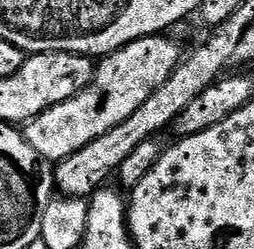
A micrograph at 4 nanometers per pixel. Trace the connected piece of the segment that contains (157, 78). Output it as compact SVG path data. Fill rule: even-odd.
M166 34L150 35L133 41L121 50L106 56L95 68L95 79L89 86L69 101L53 105L22 128L23 136L48 161L58 161L85 149L89 141L105 137L117 125L129 121L165 81L179 68L185 51L182 51Z

